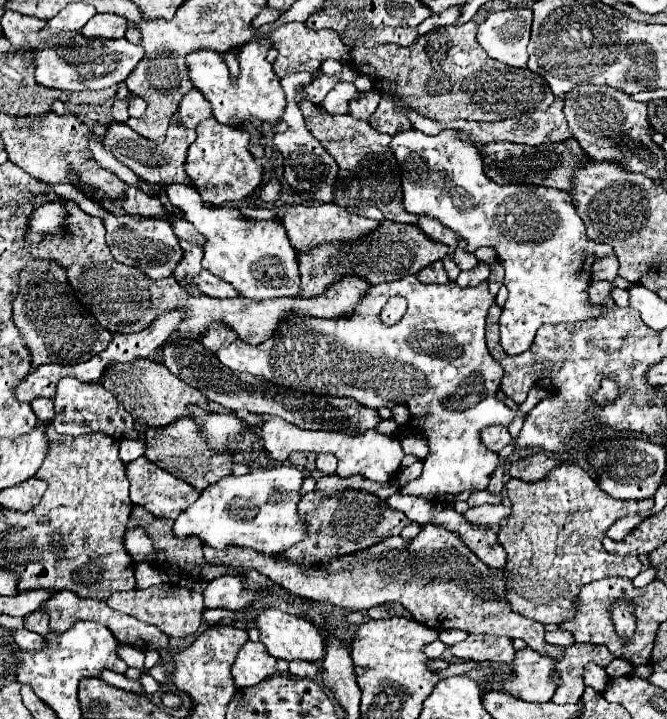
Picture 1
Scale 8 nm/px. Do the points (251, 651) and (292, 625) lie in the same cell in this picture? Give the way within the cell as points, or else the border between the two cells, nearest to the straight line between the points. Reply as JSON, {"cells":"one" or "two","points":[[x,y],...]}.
{"cells":"two","points":[[260,641],[262,642],[262,644],[264,644],[266,650],[272,656],[275,656],[277,659]]}

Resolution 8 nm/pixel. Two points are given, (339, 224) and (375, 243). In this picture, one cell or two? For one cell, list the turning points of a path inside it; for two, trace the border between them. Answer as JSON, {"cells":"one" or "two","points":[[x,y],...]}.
{"cells":"two","points":[[299,253],[311,252],[313,249],[321,247],[322,244],[352,243],[362,240],[362,238],[374,233],[383,224],[383,221]]}

